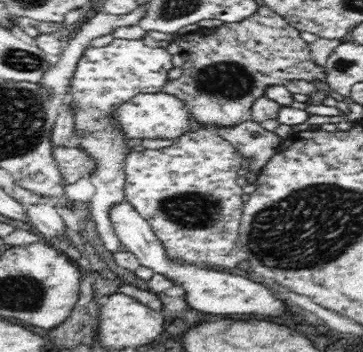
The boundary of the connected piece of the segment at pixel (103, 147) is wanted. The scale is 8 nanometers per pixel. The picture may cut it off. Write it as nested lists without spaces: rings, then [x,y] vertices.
[[[150,35],[142,39],[110,39],[104,47],[88,47],[70,79],[68,89],[68,107],[72,109],[74,117],[74,133],[78,139],[78,149],[82,149],[88,157],[96,161],[96,169],[90,173],[90,181],[96,187],[96,193],[90,203],[90,211],[94,217],[92,229],[100,235],[104,241],[104,249],[110,253],[120,251],[122,241],[116,237],[110,221],[110,209],[126,201],[124,183],[124,159],[132,151],[128,149],[128,141],[124,137],[124,131],[112,117],[118,105],[134,99],[140,93],[162,93],[164,85],[168,85],[168,71],[174,69],[172,55],[166,53],[166,49],[156,45]]]

